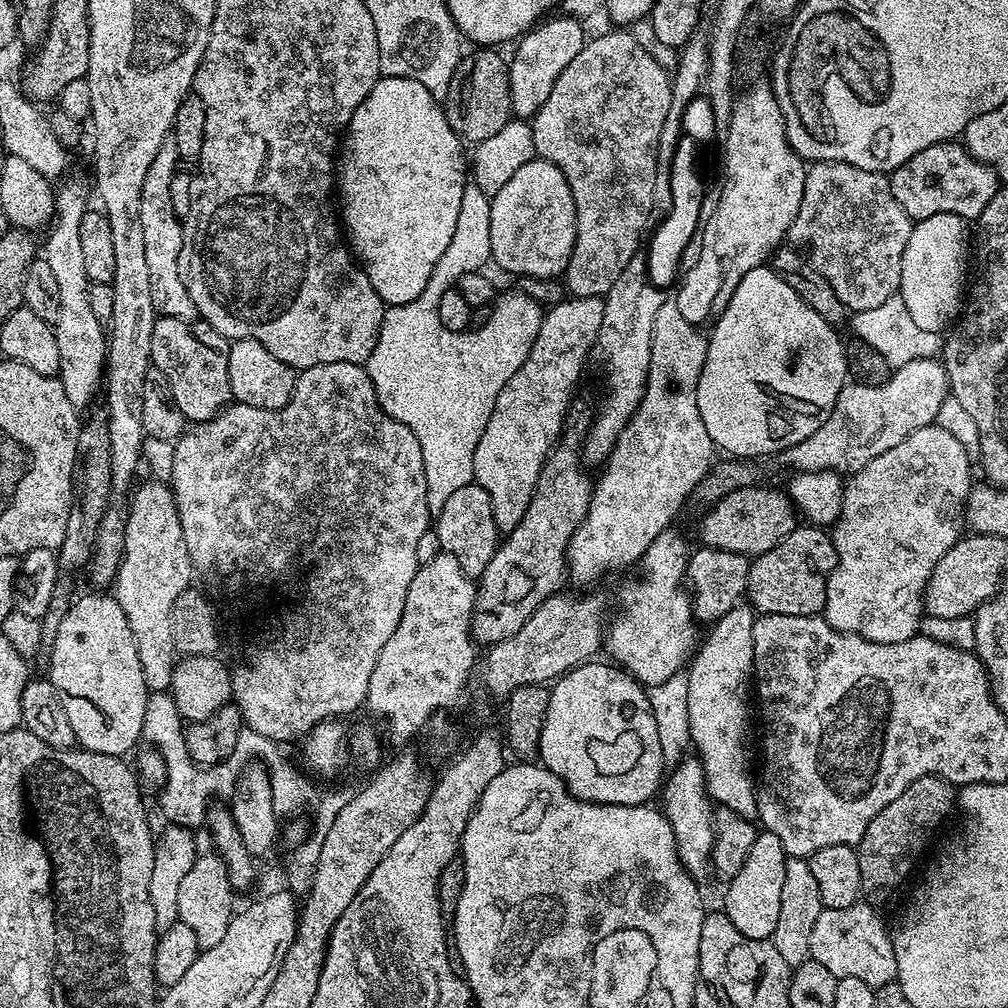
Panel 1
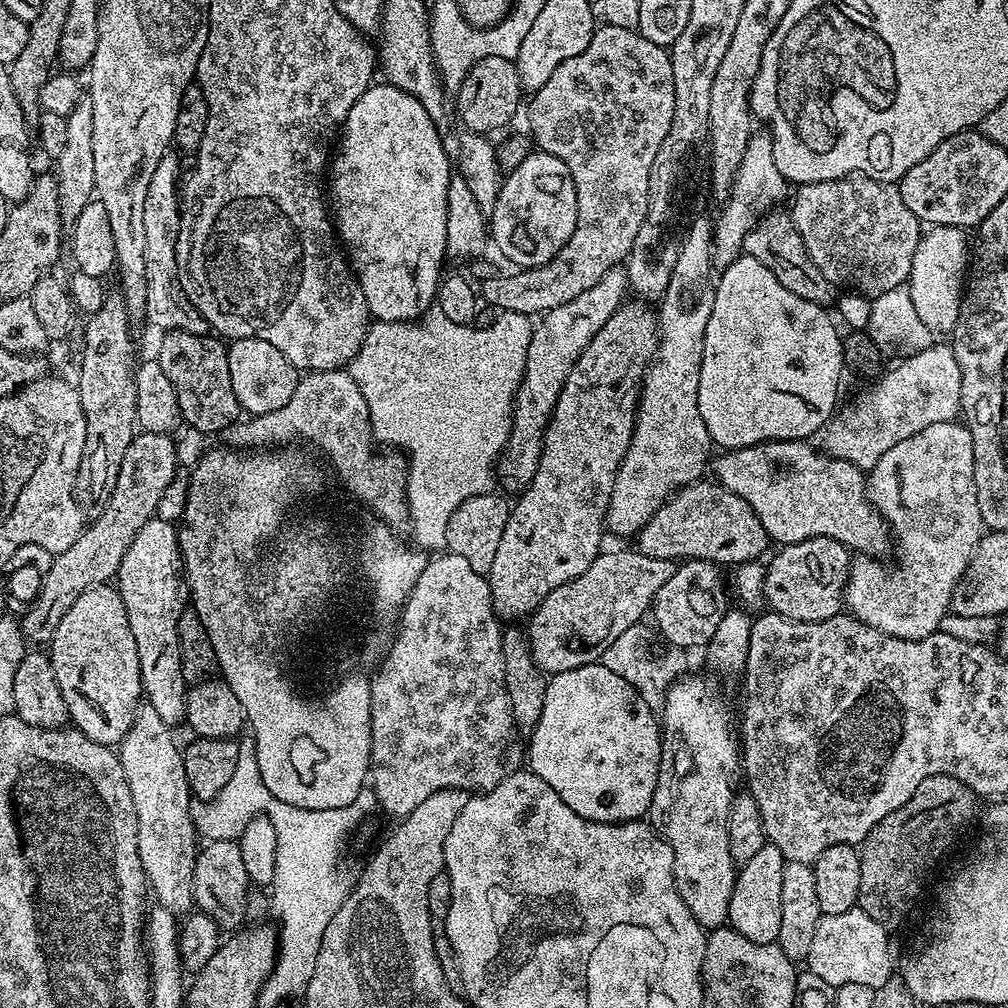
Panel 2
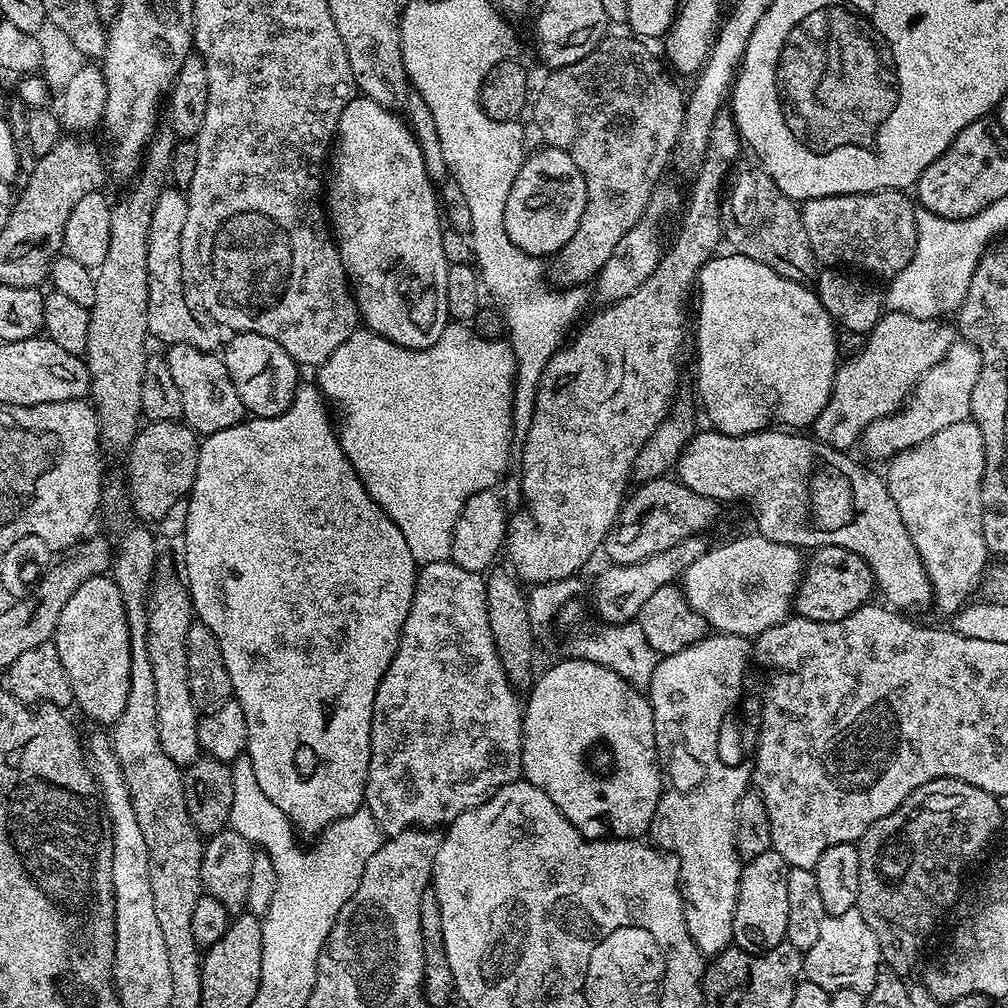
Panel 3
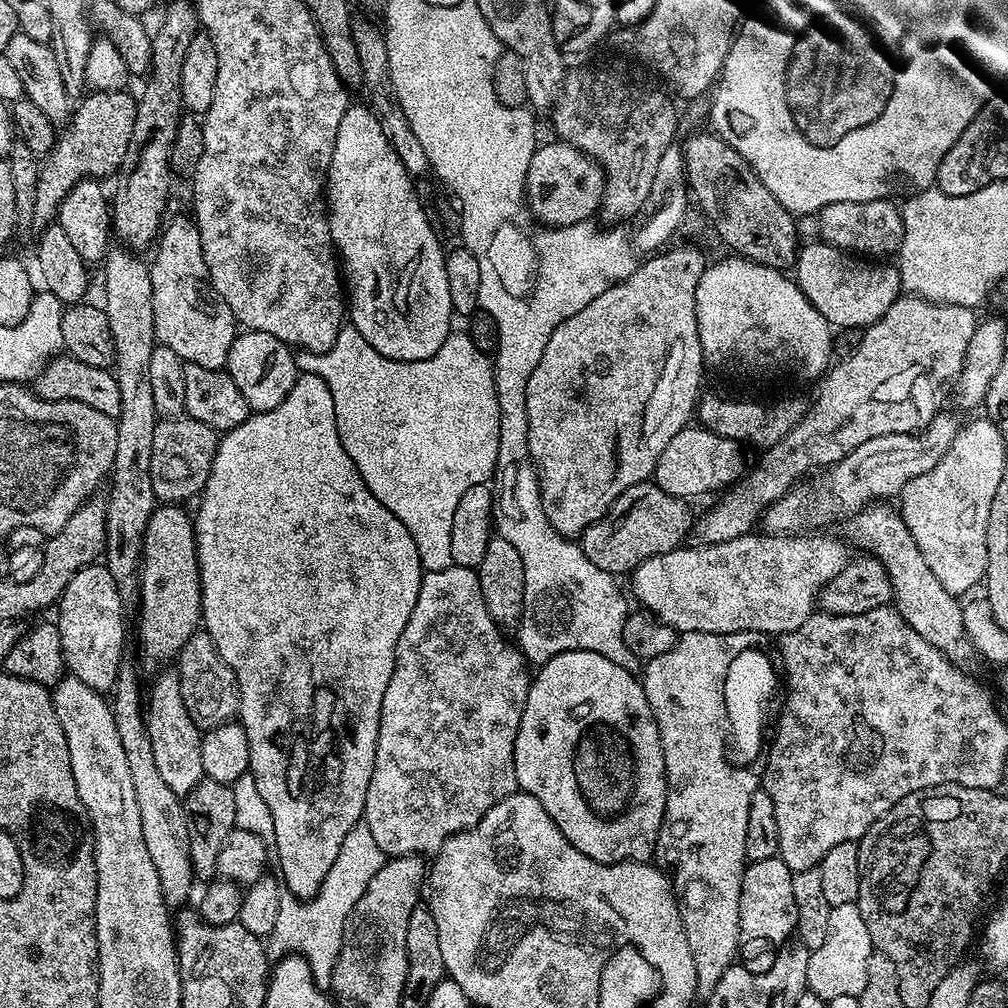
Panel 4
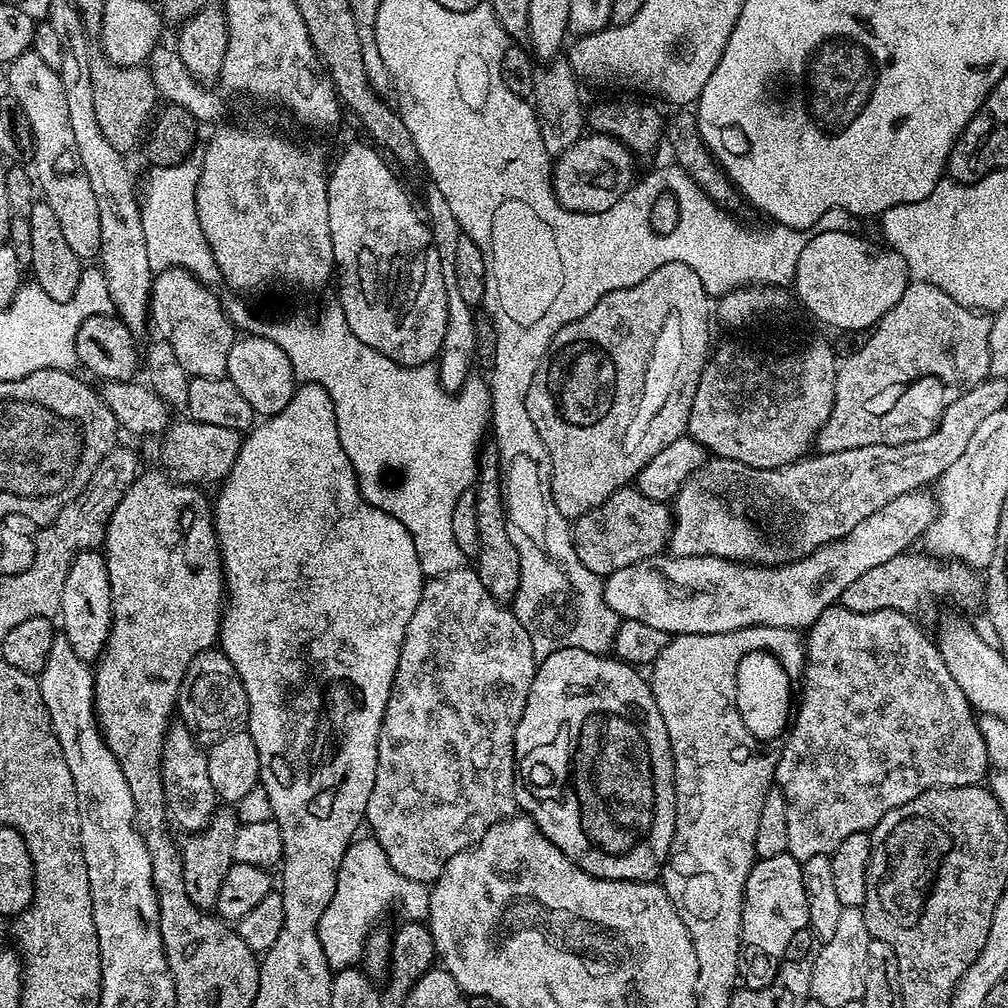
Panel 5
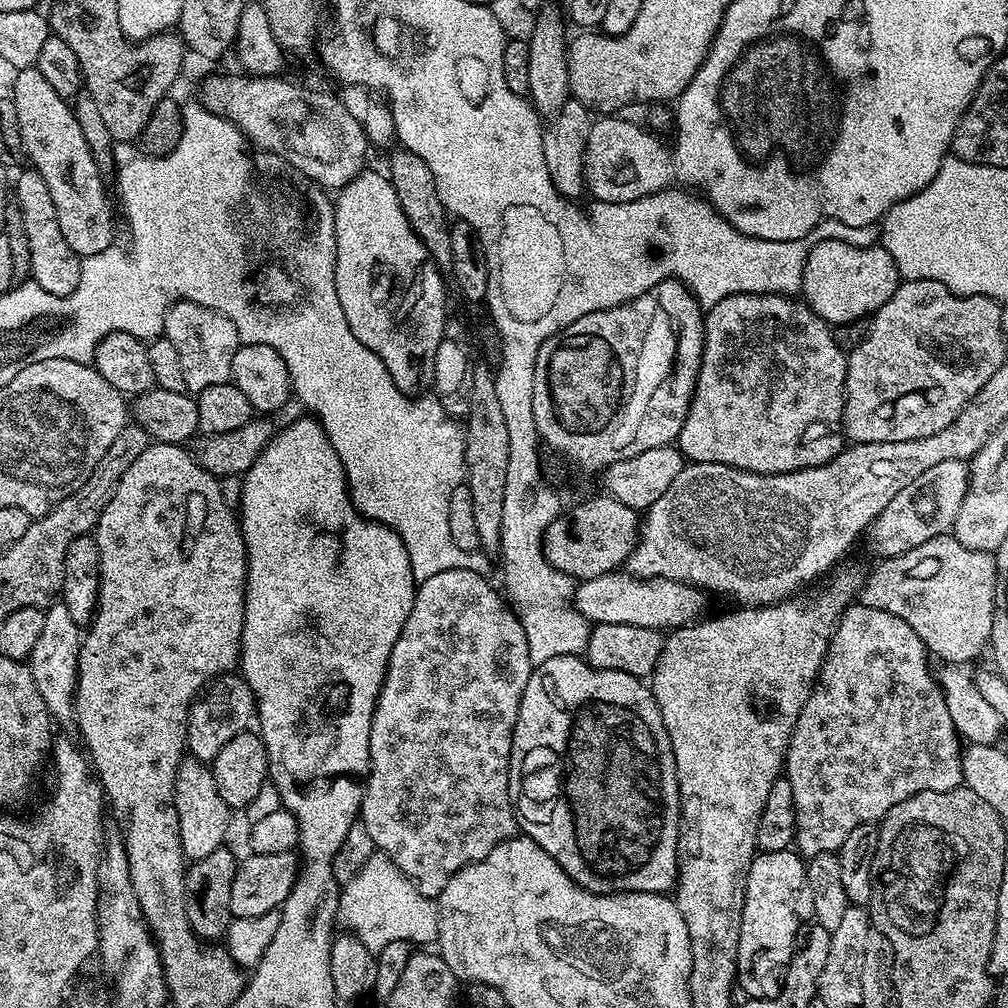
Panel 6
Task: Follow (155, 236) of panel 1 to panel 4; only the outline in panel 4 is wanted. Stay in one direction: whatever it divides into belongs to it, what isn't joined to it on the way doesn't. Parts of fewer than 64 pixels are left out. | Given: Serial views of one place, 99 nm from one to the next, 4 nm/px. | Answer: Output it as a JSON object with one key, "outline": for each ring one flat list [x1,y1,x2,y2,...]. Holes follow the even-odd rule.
{"outline":[[176,216,171,220,172,217,163,225,158,237,158,247,155,249,155,252,157,251,156,261,153,259,150,264,156,339,163,347,174,350,174,354,178,354,181,360,187,363,223,369,228,363,230,346,236,341,238,335,236,315,232,313,230,306,226,306,224,300,209,295,208,271,206,270,195,219,188,217,187,220,184,216]]}

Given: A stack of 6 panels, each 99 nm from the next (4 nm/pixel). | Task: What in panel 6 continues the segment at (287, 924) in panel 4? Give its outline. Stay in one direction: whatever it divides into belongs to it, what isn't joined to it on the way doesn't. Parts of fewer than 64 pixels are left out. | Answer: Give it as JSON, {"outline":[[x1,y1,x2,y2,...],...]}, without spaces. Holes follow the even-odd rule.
{"outline":[[374,852,355,876,343,883,339,896,337,923,345,931,358,936,359,940,374,953,381,952,393,942,406,941,416,946,428,946,437,941,439,905,433,897,422,894,420,890,399,870,392,859,381,852]]}

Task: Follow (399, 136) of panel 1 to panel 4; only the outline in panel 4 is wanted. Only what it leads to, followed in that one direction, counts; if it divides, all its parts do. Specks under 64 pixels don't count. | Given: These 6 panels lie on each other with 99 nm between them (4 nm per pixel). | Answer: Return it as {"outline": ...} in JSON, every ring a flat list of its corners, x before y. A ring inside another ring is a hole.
{"outline":[[353,103,346,110,346,114,342,114,342,126,338,126,338,138,334,146,332,161,328,167,328,183,326,185,328,225,330,226,332,242,338,253,338,263,342,269,342,276,346,281,346,312,350,317,351,327,356,328,358,334,362,334,362,338,366,338,366,342,370,342,370,346,374,346,374,350,378,350,378,354,395,360,430,358,440,349,442,342,446,342,446,338,454,328,452,325,454,313,450,302,450,285,446,283,446,266,444,265,446,248,440,245,440,240,436,237,436,232,432,229,432,224,428,221,428,216,424,213,424,208,420,205,420,200,416,197,416,192,412,186,414,186,414,180,408,175,406,166,402,164,402,159,399,158,394,146,388,140,379,116,371,107,363,108,362,105]]}

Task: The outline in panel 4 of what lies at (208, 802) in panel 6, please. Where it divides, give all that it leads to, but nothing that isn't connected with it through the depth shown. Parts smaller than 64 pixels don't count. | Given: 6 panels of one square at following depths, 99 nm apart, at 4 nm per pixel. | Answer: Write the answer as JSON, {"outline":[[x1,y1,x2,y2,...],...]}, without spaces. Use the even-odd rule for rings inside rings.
{"outline":[[160,670,153,682,152,688,146,694,146,719,148,721,148,733,150,734,150,750,154,750,154,762,158,766,158,774,162,774,162,778,166,781,166,786,170,786,170,790,174,790,174,794,181,798,190,794,190,790,194,790,194,786,198,786,198,782,205,779,202,770,202,742,200,737,202,729,198,727,190,718,190,714,186,714,186,702,182,702,182,686,180,685,179,671,164,672,168,670]]}

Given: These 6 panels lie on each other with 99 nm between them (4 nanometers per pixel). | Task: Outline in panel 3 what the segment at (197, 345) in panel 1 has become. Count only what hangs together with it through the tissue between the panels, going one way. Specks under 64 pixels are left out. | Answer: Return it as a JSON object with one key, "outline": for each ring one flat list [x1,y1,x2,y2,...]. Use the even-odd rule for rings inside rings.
{"outline":[[174,344,167,349,166,355,174,382,182,393,183,423,193,432,206,437,245,419,246,413,238,398,238,390,234,390,234,382,230,382,223,359,215,351,207,352,189,344]]}

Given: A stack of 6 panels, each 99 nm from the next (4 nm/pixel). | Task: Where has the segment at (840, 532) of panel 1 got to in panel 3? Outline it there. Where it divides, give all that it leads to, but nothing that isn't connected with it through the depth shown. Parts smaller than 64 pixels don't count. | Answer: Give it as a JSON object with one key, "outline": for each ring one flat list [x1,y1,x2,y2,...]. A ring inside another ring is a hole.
{"outline":[[969,418,962,422,954,422,954,426,946,426,946,430,938,430,926,442,898,452,887,461,886,479,890,498,894,498,894,506,898,506,898,514,902,514,902,522,906,522,906,530,910,530,910,538,914,538,914,546,924,563,926,574,932,583,934,608,945,618,951,618,969,603,972,591,977,591,982,577,990,564,990,553,986,546,986,538,982,534,982,478,984,477,984,443,982,430,976,421]]}

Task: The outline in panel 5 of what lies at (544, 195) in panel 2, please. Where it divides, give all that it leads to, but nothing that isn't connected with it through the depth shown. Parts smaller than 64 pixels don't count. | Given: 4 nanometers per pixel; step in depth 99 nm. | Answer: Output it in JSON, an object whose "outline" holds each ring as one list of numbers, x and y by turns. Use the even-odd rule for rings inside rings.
{"outline":[[593,131,581,136,574,146,567,148,561,156,555,157,550,173,552,192,556,201,571,212,601,212,610,210,633,187,633,153,621,140]]}

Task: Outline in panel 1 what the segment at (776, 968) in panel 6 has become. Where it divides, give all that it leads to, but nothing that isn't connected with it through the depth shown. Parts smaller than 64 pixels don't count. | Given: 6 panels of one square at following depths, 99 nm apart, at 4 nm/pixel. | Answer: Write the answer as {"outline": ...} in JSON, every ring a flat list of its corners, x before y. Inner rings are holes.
{"outline":[[763,830,757,831,754,846,750,846,750,854,746,854,746,862,742,870,727,881,724,892,722,911,728,915,730,922,738,930,738,934,746,934,746,938,768,940,774,934,774,926,778,926,778,909,782,902,782,885,788,861,786,850,782,850,782,842,774,838,774,834]]}

